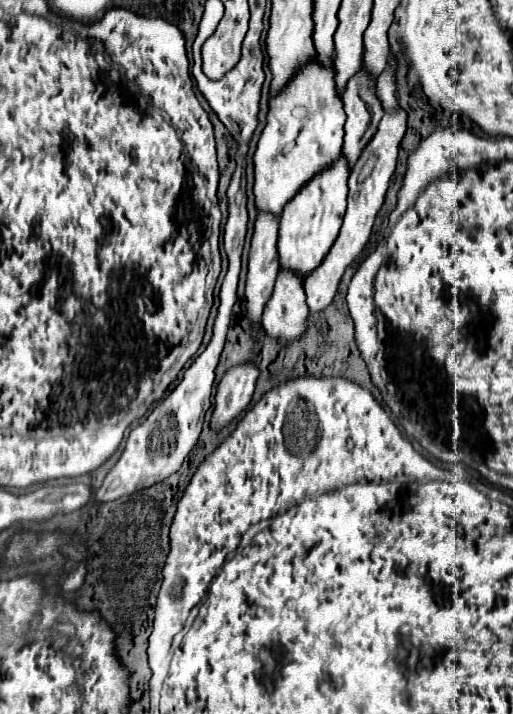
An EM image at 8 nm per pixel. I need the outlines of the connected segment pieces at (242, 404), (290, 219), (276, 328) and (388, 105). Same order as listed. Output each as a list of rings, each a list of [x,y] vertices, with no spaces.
[[[254,361],[240,363],[226,371],[216,391],[216,407],[210,425],[212,429],[224,427],[248,407],[258,377],[260,377],[260,369]]]
[[[342,153],[338,163],[330,165],[330,169],[326,169],[326,173],[318,173],[318,177],[314,177],[314,181],[310,181],[310,185],[306,185],[306,189],[302,189],[302,193],[298,193],[298,197],[294,197],[294,201],[286,203],[286,209],[282,211],[282,217],[280,217],[280,239],[278,239],[280,267],[296,269],[302,277],[306,277],[314,267],[320,265],[324,255],[330,251],[330,245],[334,243],[334,237],[338,235],[338,229],[342,225],[342,217],[346,211],[346,197],[348,197],[348,185],[346,185],[348,175],[350,175],[348,159]]]
[[[280,269],[274,285],[274,295],[270,295],[270,301],[262,313],[262,327],[268,335],[286,345],[304,333],[306,317],[308,305],[304,281],[298,281],[296,273]]]
[[[390,67],[386,71],[382,71],[380,77],[378,77],[378,97],[380,97],[384,109],[392,109],[392,107],[398,105],[396,85],[394,85],[394,73],[392,73]]]

